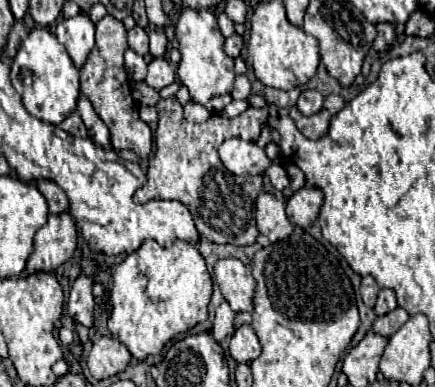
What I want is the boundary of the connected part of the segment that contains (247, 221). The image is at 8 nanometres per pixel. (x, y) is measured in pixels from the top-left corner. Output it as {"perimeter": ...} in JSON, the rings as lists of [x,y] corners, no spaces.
{"perimeter":[[[176,98],[160,100],[156,104],[156,108],[158,108],[156,152],[154,152],[154,158],[150,160],[150,166],[147,169],[146,184],[136,190],[134,200],[142,202],[142,204],[148,202],[148,200],[154,200],[154,198],[158,198],[158,200],[178,200],[192,212],[202,240],[210,240],[210,242],[216,242],[216,244],[236,244],[236,246],[254,244],[256,236],[258,236],[258,228],[256,228],[256,220],[254,220],[254,214],[256,214],[256,204],[254,202],[256,202],[256,196],[262,190],[262,184],[254,182],[256,178],[240,178],[240,176],[234,176],[232,172],[228,172],[218,158],[218,148],[224,140],[232,137],[241,137],[245,141],[256,142],[262,126],[268,122],[268,118],[276,118],[279,115],[278,108],[273,104],[268,104],[266,108],[261,109],[248,108],[234,118],[232,125],[228,124],[220,114],[212,114],[202,124],[188,122],[182,116],[182,104]]]}

